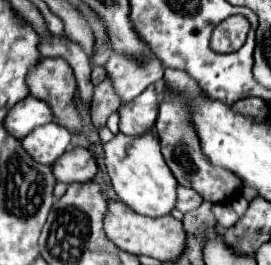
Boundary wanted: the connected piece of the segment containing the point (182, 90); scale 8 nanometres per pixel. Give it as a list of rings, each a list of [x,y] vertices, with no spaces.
[[[167,68],[165,70],[165,86],[171,90],[171,94],[161,102],[159,106],[159,118],[157,118],[157,134],[159,134],[159,144],[161,144],[161,154],[169,166],[169,170],[173,172],[175,180],[185,186],[185,188],[193,188],[197,190],[203,200],[209,200],[209,202],[225,202],[229,200],[235,190],[239,188],[241,180],[231,174],[229,170],[223,170],[223,168],[215,168],[211,164],[207,164],[207,160],[203,158],[201,154],[201,148],[199,148],[199,140],[197,140],[197,134],[189,122],[189,96],[195,96],[199,92],[199,86],[197,82],[187,76],[185,72],[179,72],[179,70],[171,70]]]

